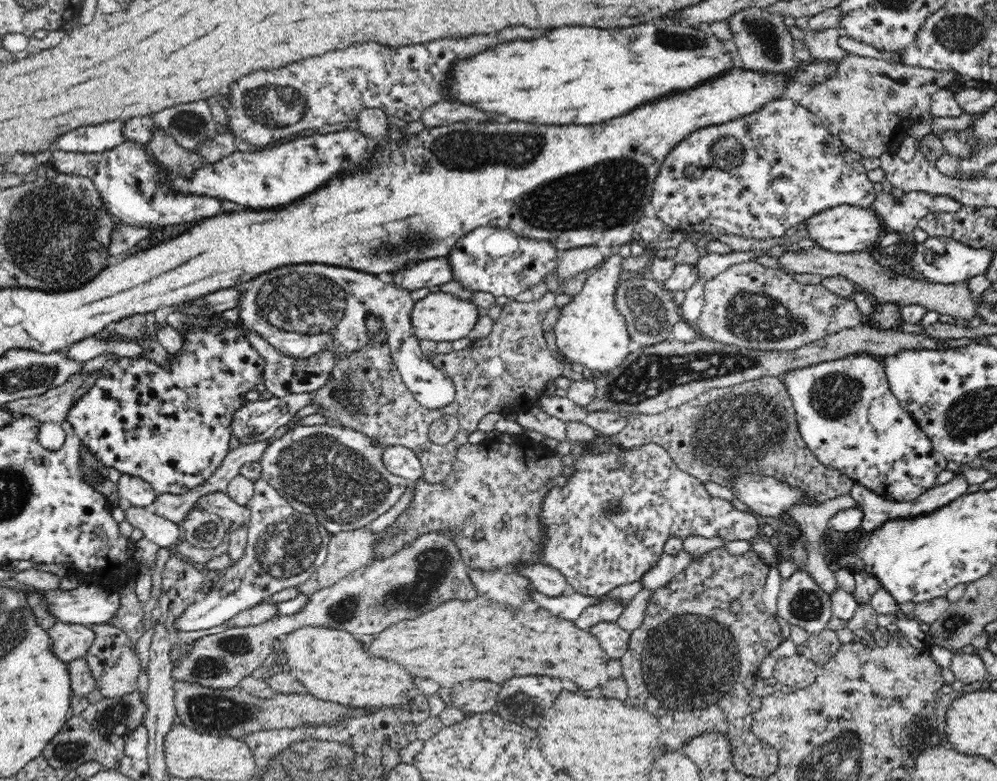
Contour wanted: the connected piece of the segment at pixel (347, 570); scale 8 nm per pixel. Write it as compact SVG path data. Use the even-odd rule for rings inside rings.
M366 527L331 535L324 564L312 572L308 580L294 586L294 589L298 589L298 594L309 596L321 588L336 584L361 566L365 567L372 561L372 546L376 538L378 533L368 531Z

